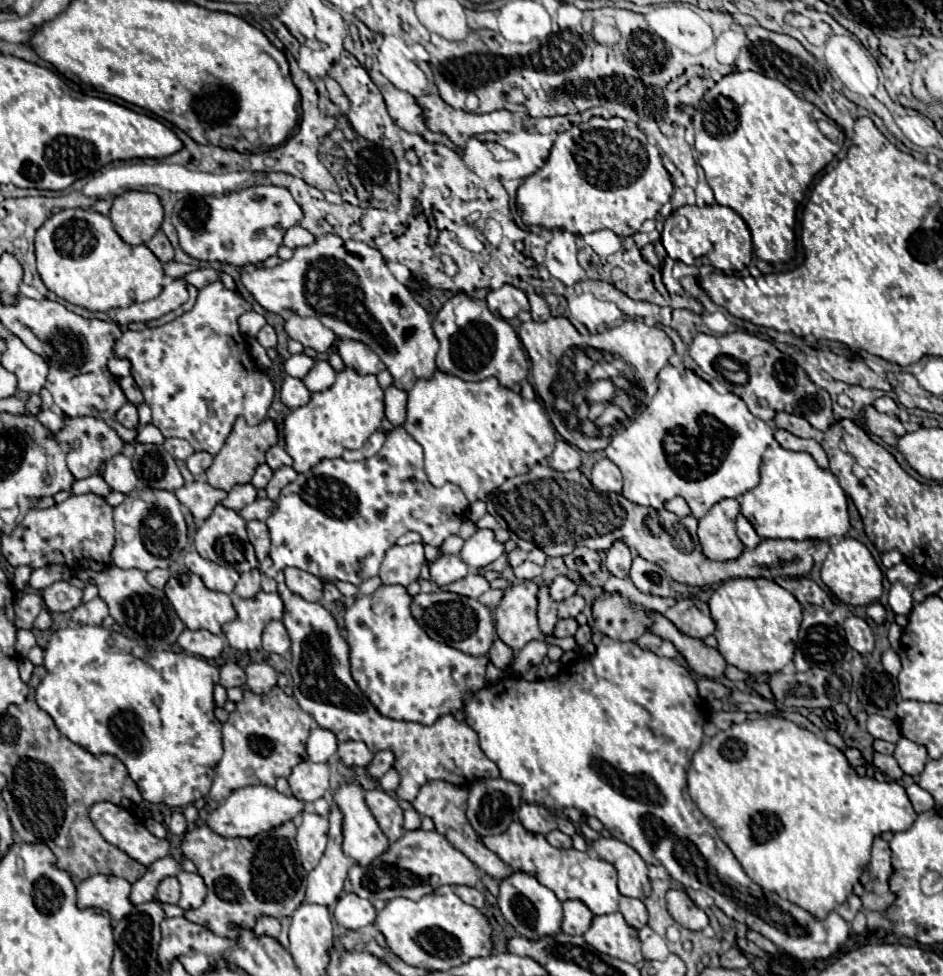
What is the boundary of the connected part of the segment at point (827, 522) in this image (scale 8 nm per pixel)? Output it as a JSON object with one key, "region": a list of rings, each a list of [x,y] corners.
{"region":[[[780,444],[766,448],[760,464],[760,484],[742,496],[740,514],[756,528],[760,538],[818,538],[826,542],[834,536],[844,536],[850,528],[848,498],[836,476],[818,468],[810,454],[792,452]]]}

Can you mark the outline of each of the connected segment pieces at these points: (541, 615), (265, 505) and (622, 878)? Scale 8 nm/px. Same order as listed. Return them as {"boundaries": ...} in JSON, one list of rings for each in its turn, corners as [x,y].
{"boundaries":[[[[546,584],[540,586],[540,590],[538,590],[538,624],[544,634],[552,634],[554,624],[558,622],[556,608],[558,608],[558,602],[552,600],[550,588]]],[[[256,500],[256,502],[252,502],[250,506],[246,506],[246,508],[242,508],[238,514],[248,522],[248,520],[266,520],[272,512],[274,512],[274,508],[276,508],[276,504],[272,502],[272,500]]],[[[598,838],[592,842],[592,848],[596,850],[596,854],[610,862],[616,870],[618,870],[618,890],[624,896],[630,898],[644,898],[650,892],[650,880],[648,877],[648,866],[640,854],[616,840],[616,838]]]]}

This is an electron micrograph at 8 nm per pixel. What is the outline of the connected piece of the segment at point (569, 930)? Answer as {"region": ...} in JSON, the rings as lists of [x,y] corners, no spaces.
{"region":[[[566,900],[562,908],[564,908],[562,932],[570,936],[584,936],[594,920],[594,914],[588,910],[588,906],[580,904],[580,900]]]}

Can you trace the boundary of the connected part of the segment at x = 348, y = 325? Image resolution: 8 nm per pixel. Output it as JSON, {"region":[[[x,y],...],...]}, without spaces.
{"region":[[[326,234],[316,238],[312,246],[296,248],[290,260],[274,268],[262,266],[242,270],[240,282],[254,296],[254,300],[270,312],[280,314],[284,310],[292,310],[300,316],[316,316],[324,326],[334,330],[338,338],[352,338],[368,344],[368,348],[372,348],[382,358],[394,378],[394,386],[400,390],[408,392],[416,384],[416,380],[430,380],[436,372],[434,358],[438,352],[438,340],[432,332],[428,312],[414,300],[408,288],[392,276],[380,252],[364,242],[342,240],[340,236]]]}

